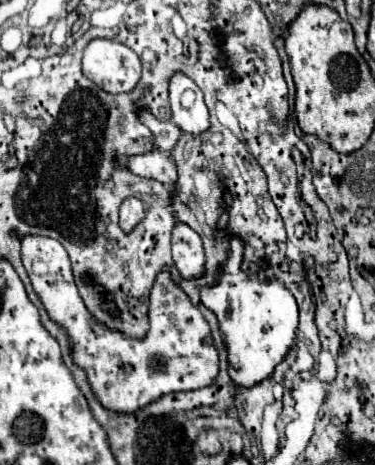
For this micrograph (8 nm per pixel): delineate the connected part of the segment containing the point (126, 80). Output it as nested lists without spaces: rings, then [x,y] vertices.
[[[93,39],[83,51],[83,75],[107,93],[131,91],[141,79],[139,55],[113,39]]]

